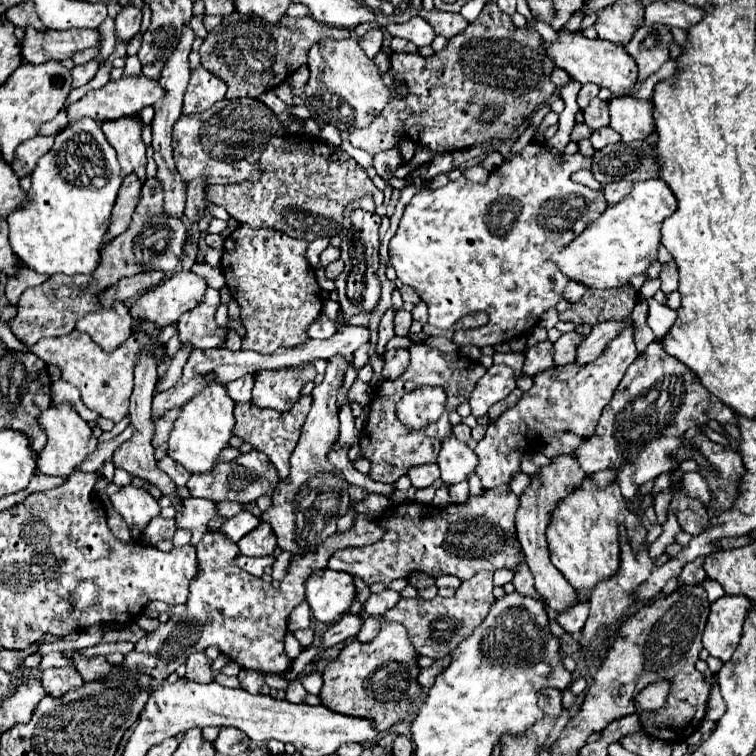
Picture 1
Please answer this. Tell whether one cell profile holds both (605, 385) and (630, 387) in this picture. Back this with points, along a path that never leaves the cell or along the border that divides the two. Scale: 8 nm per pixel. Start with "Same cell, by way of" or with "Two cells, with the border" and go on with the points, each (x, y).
Two cells, with the border (584, 439), (589, 438), (589, 436), (595, 433), (603, 408), (611, 401), (627, 368), (635, 361), (638, 354)

